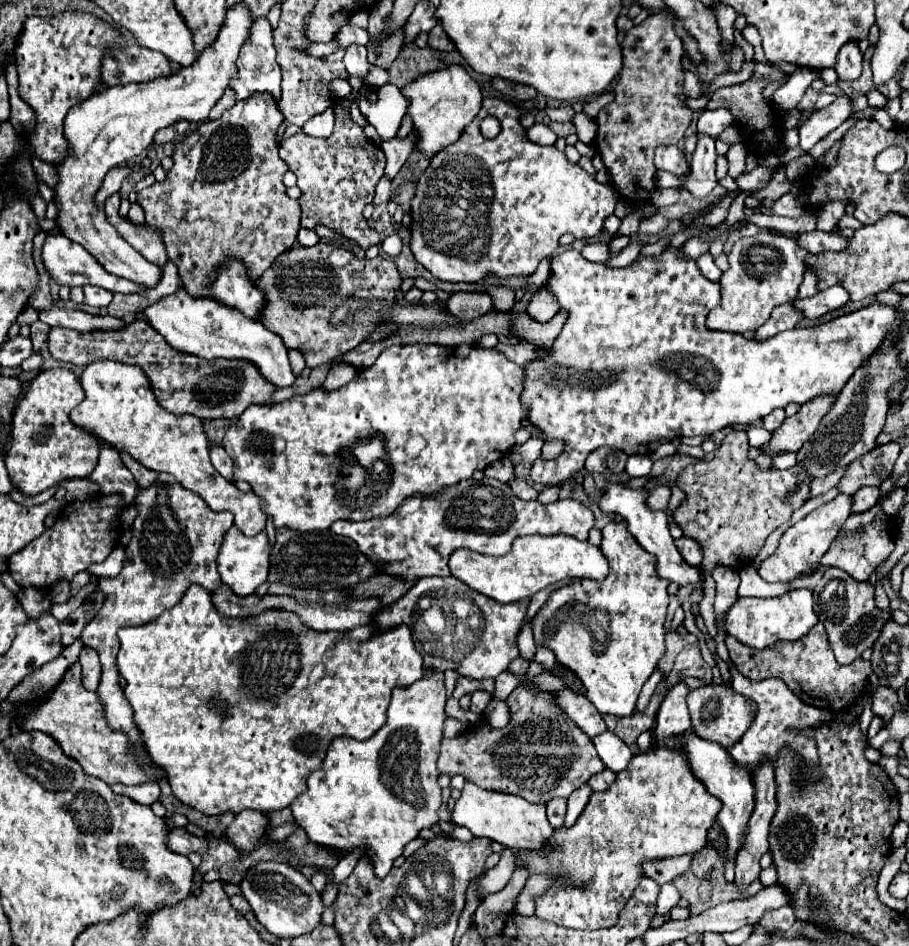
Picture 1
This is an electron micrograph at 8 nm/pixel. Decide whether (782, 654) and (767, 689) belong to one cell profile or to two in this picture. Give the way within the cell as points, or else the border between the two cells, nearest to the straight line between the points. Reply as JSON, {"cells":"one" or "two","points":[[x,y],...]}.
{"cells":"two","points":[[730,660],[736,665],[739,673],[747,679],[754,682],[768,678],[782,679],[787,683],[789,689],[805,703],[831,712]]}

